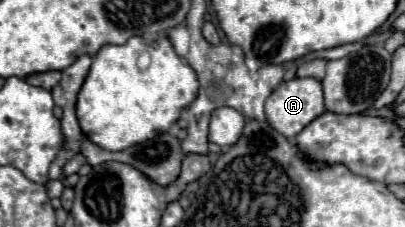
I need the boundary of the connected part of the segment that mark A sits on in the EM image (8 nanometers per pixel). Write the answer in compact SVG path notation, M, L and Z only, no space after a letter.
M311 77L281 83L265 101L269 125L287 139L293 139L323 113L323 89L321 83Z

